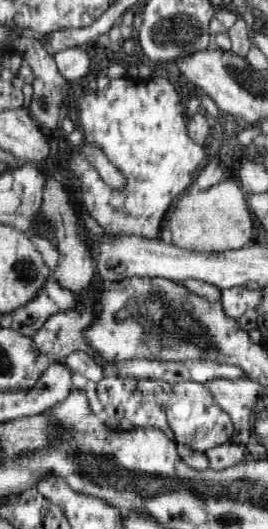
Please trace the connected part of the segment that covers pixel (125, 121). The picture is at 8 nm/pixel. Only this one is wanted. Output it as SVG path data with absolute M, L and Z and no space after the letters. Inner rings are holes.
M155 77L155 79L144 80L112 78L109 85L102 90L96 90L92 94L87 94L79 101L79 111L81 127L85 135L85 143L97 145L107 159L117 167L127 178L127 184L122 190L114 189L105 184L99 176L97 169L87 161L83 153L73 157L69 161L69 171L81 179L81 195L85 201L87 213L106 229L108 234L140 234L143 237L157 238L161 231L161 223L166 223L161 219L173 199L183 191L192 188L196 177L201 171L201 161L205 157L205 147L197 144L195 140L189 138L186 125L188 116L185 114L181 97L173 83L165 77Z

